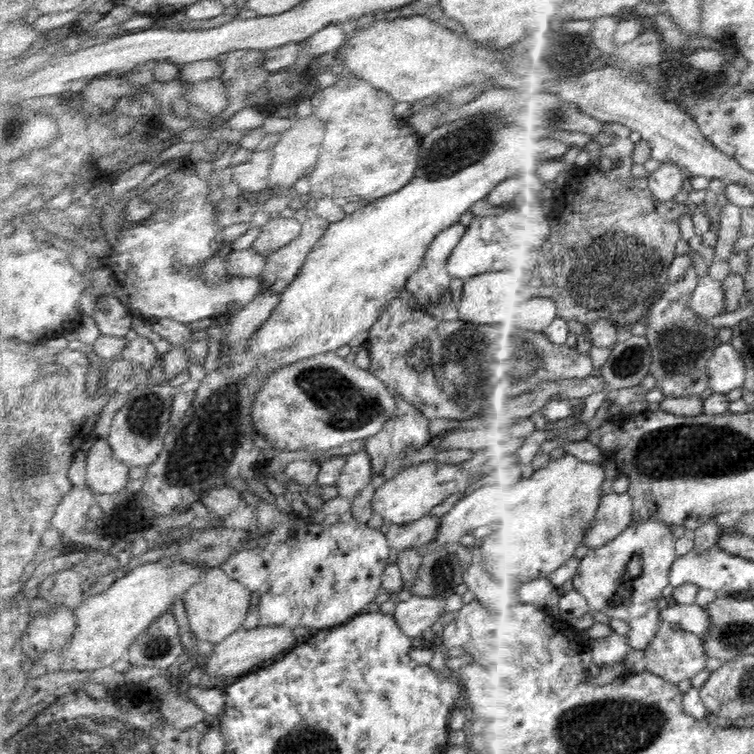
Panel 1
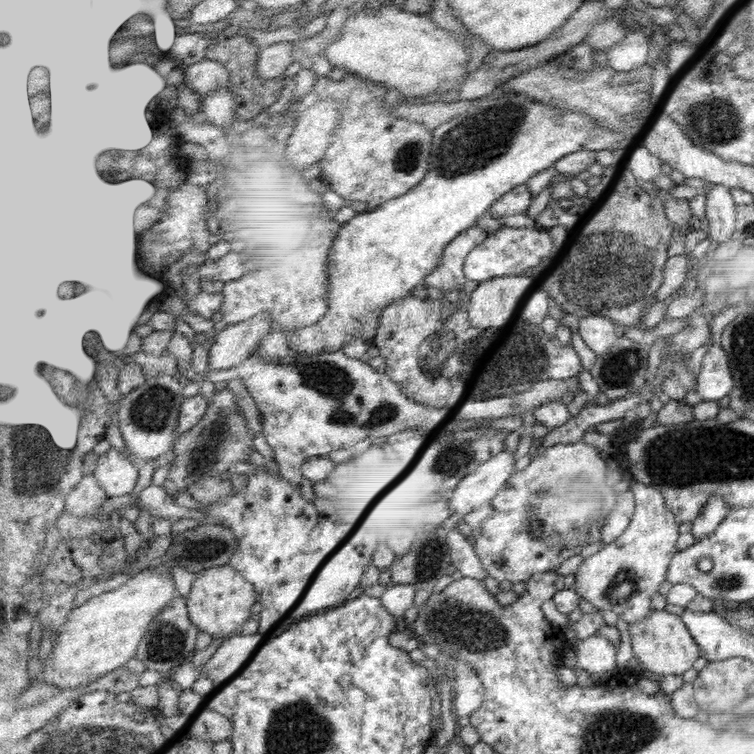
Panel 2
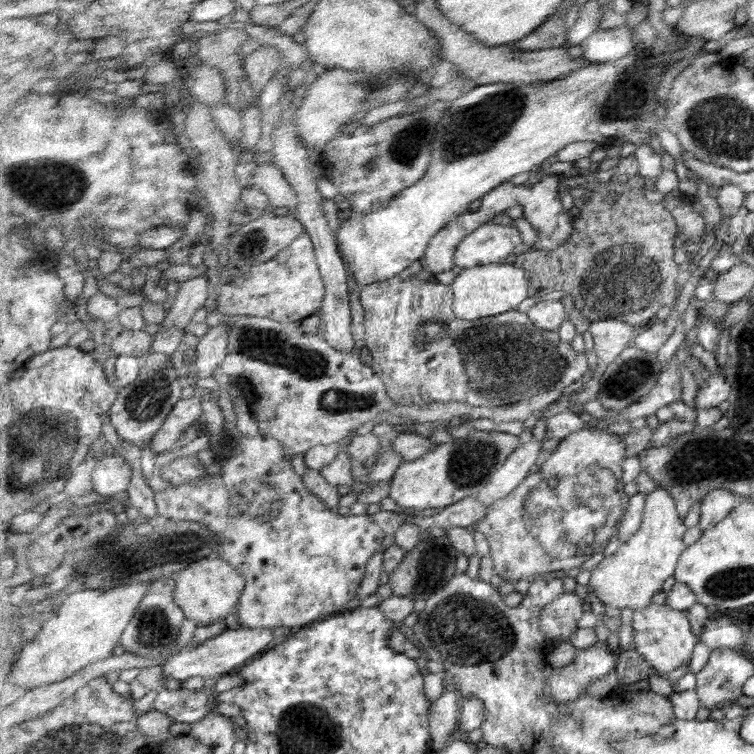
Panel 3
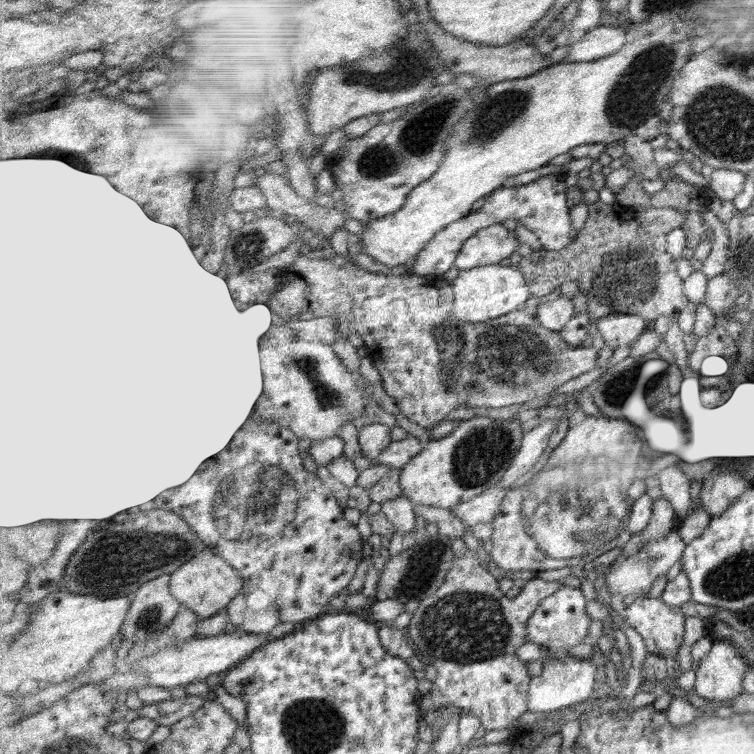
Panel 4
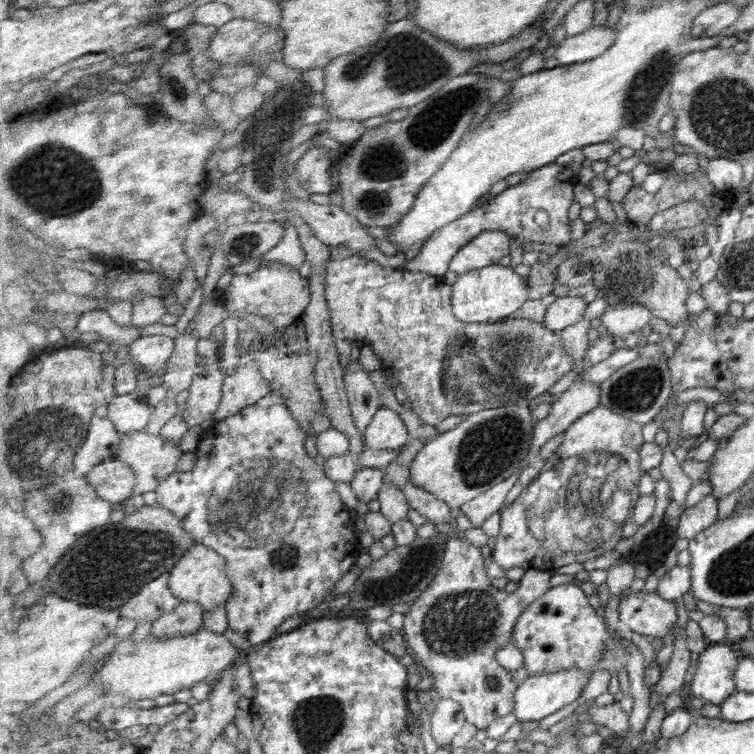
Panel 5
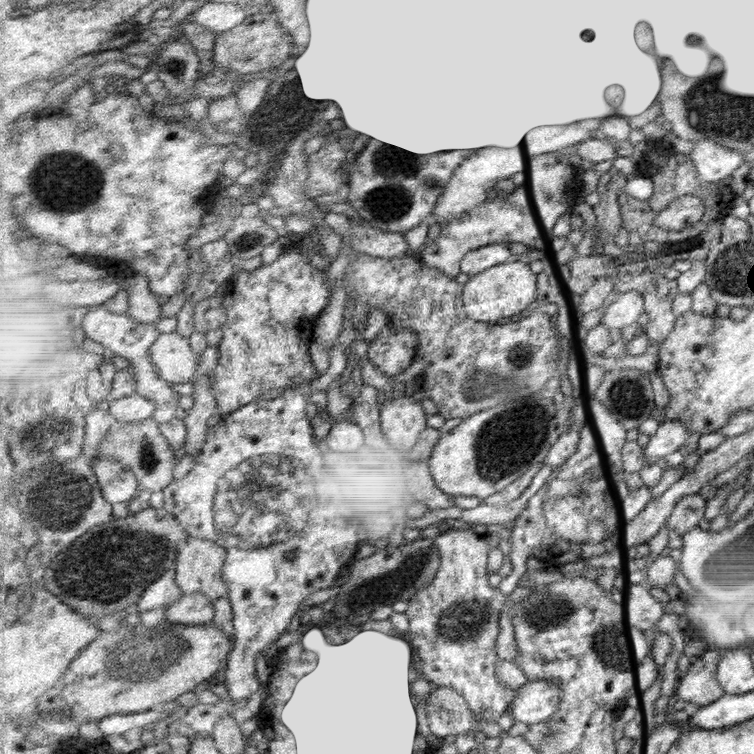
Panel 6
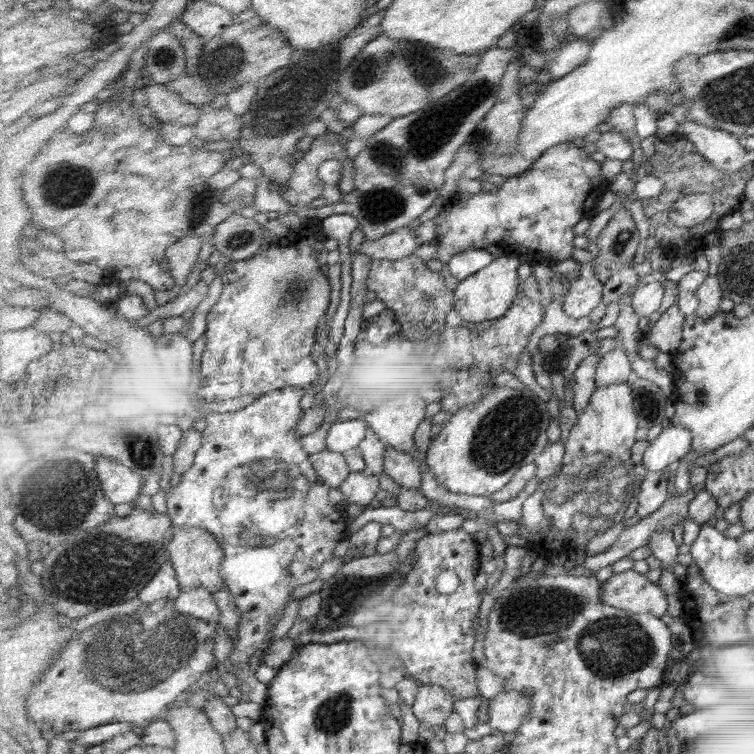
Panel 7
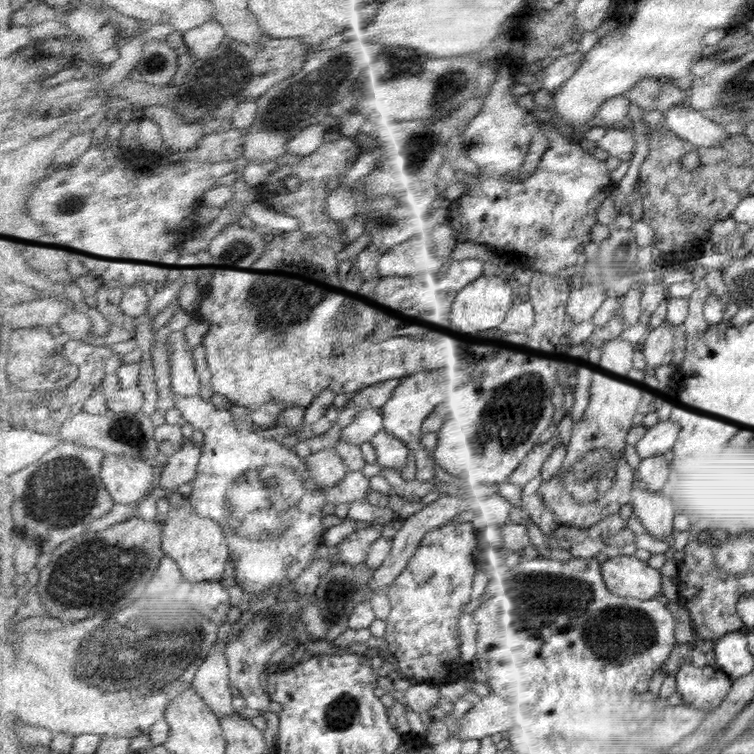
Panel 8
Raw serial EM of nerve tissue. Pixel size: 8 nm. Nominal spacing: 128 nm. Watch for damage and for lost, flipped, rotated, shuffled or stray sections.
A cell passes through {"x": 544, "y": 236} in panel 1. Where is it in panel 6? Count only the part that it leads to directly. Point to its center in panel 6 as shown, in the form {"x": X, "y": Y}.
{"x": 477, "y": 262}

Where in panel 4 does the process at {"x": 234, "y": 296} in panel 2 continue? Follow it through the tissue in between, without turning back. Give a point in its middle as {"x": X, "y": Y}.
{"x": 432, "y": 364}

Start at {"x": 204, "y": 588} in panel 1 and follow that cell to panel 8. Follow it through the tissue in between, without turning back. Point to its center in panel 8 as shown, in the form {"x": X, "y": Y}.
{"x": 201, "y": 548}

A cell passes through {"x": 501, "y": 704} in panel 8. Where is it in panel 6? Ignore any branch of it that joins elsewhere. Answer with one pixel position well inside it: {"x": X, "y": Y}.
{"x": 536, "y": 701}

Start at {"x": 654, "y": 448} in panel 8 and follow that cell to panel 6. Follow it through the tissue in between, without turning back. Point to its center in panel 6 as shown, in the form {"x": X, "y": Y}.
{"x": 670, "y": 437}

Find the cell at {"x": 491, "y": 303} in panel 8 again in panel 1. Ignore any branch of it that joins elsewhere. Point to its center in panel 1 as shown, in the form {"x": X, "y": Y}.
{"x": 489, "y": 298}

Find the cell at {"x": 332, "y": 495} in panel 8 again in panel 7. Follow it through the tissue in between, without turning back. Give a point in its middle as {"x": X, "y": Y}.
{"x": 360, "y": 488}

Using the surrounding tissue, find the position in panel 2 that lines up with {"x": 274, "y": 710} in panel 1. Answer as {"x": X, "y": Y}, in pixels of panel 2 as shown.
{"x": 265, "y": 698}

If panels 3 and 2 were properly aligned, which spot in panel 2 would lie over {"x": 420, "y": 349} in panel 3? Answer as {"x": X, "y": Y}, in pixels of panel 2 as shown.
{"x": 433, "y": 359}

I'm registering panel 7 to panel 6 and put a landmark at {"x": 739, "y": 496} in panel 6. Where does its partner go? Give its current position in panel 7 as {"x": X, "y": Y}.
{"x": 749, "y": 494}

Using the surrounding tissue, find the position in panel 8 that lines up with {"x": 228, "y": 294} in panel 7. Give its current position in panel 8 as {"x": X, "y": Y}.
{"x": 231, "y": 290}

